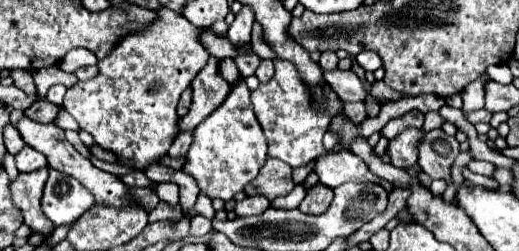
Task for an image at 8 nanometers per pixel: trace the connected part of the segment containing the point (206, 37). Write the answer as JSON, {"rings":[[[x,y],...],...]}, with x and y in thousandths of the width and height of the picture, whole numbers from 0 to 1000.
{"rings":[[[395,116],[387,163],[391,163],[391,179],[403,195],[403,211],[407,211],[410,227],[418,227],[418,235],[430,235],[430,227],[453,227],[453,219],[464,211],[464,195],[449,187],[449,179],[441,171],[437,147],[418,147],[407,116]]]}

